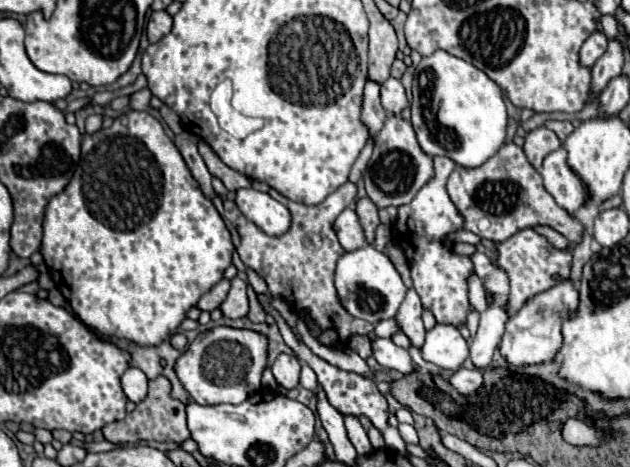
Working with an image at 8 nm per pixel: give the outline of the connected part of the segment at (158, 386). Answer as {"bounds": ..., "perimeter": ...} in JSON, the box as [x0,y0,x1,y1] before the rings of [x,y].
{"bounds":[102,375,190,445],"perimeter":[[[158,375],[156,379],[148,381],[148,395],[144,401],[136,405],[132,413],[128,413],[122,421],[110,423],[102,427],[102,435],[110,443],[118,445],[132,445],[132,443],[148,443],[148,441],[164,441],[164,443],[182,443],[190,437],[186,427],[186,409],[184,403],[178,399],[172,399],[170,395],[170,381],[164,375]]]}

